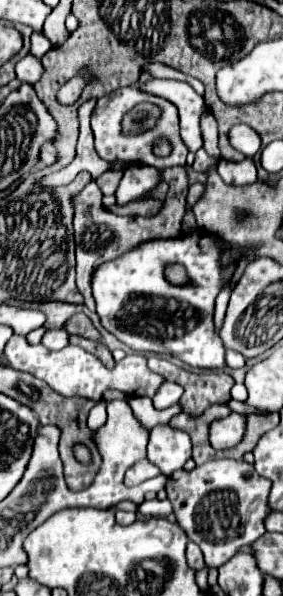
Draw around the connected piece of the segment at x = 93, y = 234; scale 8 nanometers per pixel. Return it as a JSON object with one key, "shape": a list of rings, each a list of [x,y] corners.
{"shape":[[[94,181],[88,183],[80,193],[76,193],[72,197],[72,203],[74,203],[74,239],[76,239],[76,285],[78,285],[80,293],[84,295],[84,303],[86,303],[86,307],[90,311],[94,311],[94,299],[92,299],[92,289],[90,289],[92,271],[102,263],[120,257],[122,253],[126,253],[128,249],[132,249],[140,241],[182,235],[180,223],[182,223],[182,217],[188,211],[186,197],[170,197],[170,195],[166,195],[162,209],[154,217],[116,215],[116,213],[108,211],[102,205],[100,189],[98,189],[98,185]]]}

